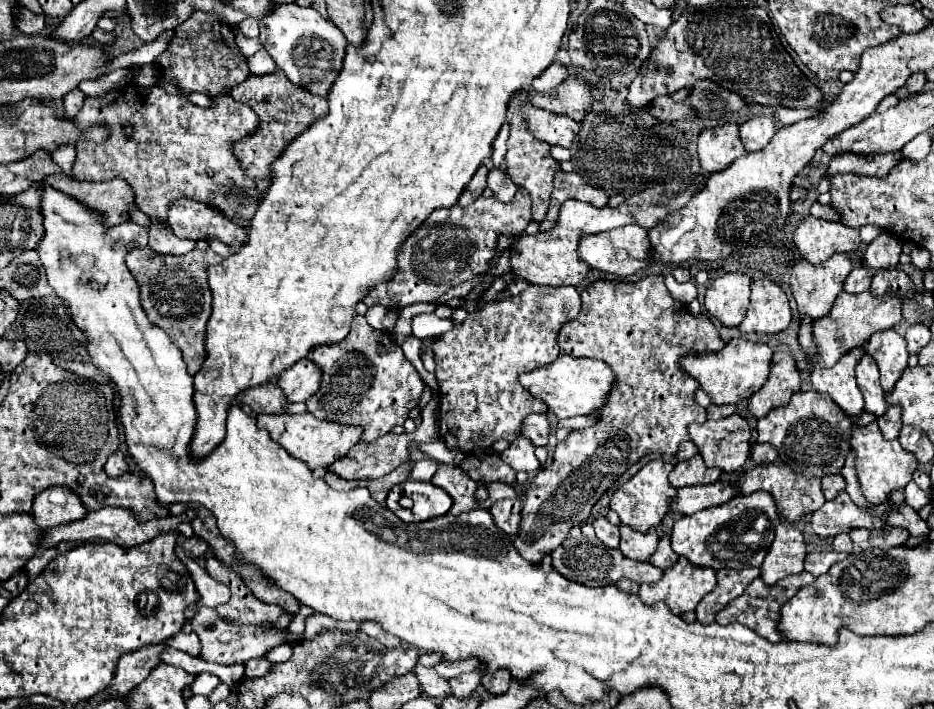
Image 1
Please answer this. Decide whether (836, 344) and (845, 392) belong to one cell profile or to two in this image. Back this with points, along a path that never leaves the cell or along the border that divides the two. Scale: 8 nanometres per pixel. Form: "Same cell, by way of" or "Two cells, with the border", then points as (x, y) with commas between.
Two cells, with the border (810, 360), (815, 361), (816, 363), (819, 363), (821, 366), (824, 367), (831, 367), (837, 364), (837, 362), (853, 348), (864, 347)

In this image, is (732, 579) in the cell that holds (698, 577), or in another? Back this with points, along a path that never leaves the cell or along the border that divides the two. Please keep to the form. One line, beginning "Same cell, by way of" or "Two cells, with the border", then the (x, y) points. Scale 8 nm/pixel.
Two cells, with the border (695, 611), (702, 602), (702, 599), (715, 588), (717, 583), (716, 571)

